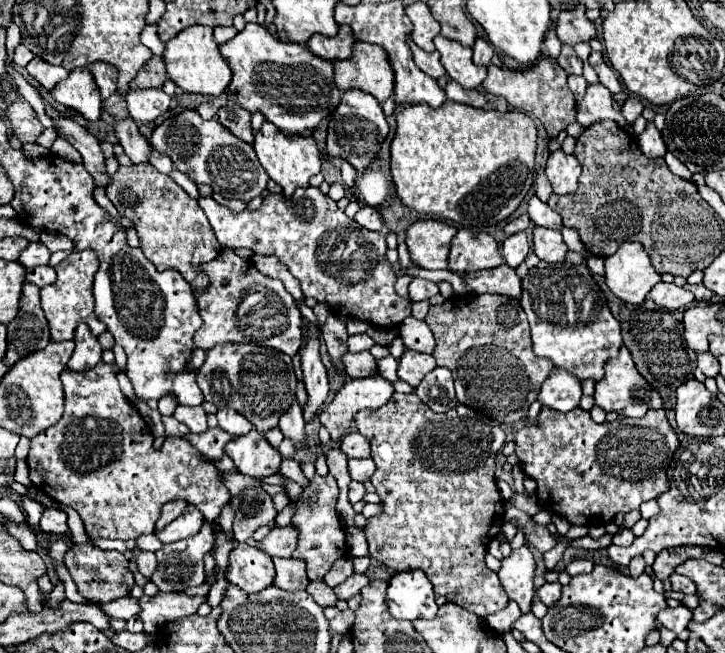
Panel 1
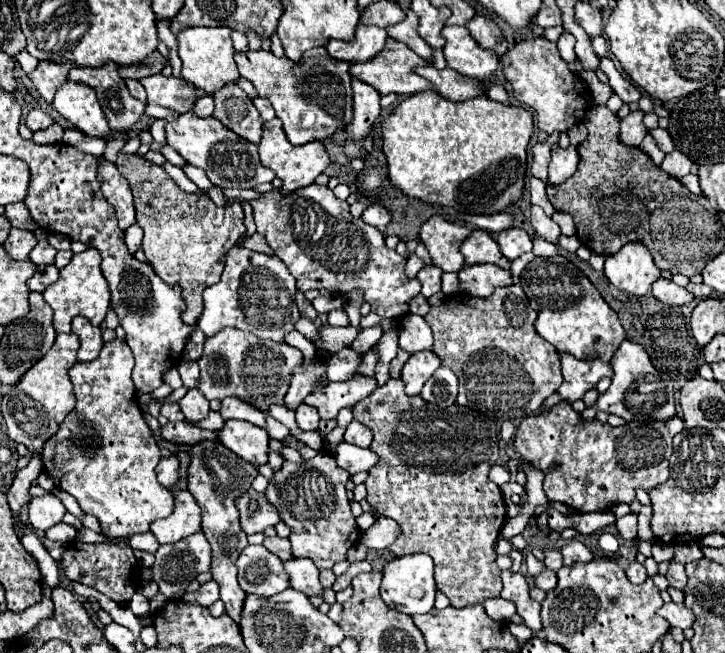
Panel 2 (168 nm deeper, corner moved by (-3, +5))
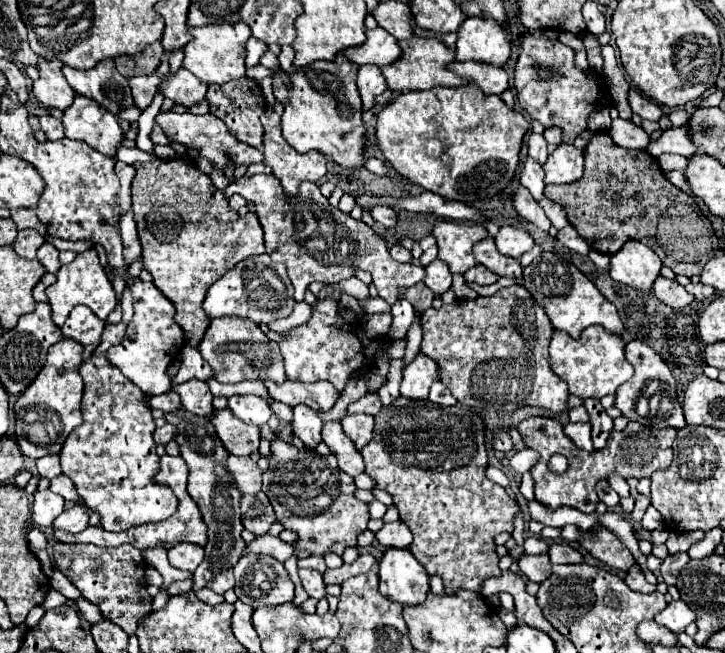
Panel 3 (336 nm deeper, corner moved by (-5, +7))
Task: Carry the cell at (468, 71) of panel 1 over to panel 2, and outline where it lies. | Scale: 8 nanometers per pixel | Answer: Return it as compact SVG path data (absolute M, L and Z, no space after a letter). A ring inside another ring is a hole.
M445 26L445 60L459 74L475 80L489 80L499 66L499 56L491 50L483 50L471 38L465 26Z

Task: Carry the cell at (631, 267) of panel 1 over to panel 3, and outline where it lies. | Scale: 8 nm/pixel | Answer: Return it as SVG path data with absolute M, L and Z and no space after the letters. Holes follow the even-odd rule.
M629 240L619 252L611 256L609 276L615 282L627 284L637 290L651 290L655 278L659 276L661 260L645 244Z

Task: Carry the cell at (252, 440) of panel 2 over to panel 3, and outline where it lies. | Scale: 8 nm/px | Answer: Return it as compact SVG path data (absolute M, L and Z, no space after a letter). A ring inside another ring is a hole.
M229 408L213 410L211 422L225 450L235 456L249 456L259 448L259 428L243 424Z

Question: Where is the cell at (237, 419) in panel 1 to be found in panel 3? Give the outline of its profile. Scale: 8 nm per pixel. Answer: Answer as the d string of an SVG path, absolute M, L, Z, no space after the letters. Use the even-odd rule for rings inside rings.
M245 394L245 396L231 396L229 398L229 410L241 418L247 424L253 426L263 426L267 424L269 416L271 416L271 408L269 404L253 394Z

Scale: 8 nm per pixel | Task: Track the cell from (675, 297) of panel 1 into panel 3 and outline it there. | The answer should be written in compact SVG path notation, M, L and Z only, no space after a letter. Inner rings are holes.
M657 276L655 284L653 284L653 294L671 308L683 308L693 302L693 296L683 286L679 286L675 280L669 280L663 276Z

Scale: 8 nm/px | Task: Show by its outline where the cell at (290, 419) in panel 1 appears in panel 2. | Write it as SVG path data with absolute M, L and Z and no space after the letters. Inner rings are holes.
M315 360L315 364L309 368L303 368L303 366L295 368L289 392L285 396L285 406L295 410L307 398L307 394L311 394L313 384L321 378L325 378L325 362L323 360Z

